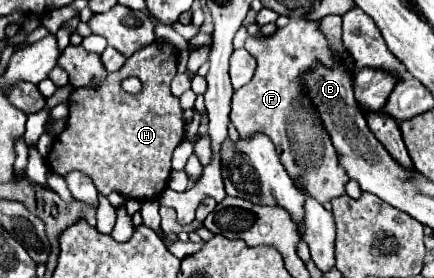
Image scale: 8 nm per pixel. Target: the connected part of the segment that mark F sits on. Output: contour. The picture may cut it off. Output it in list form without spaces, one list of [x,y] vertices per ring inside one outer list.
[[[300,18],[300,20],[292,20],[286,28],[280,28],[276,34],[268,36],[268,40],[266,40],[266,42],[260,42],[260,40],[256,40],[256,38],[252,38],[252,56],[256,58],[258,68],[256,68],[256,72],[254,72],[254,78],[252,78],[246,86],[242,86],[240,90],[236,90],[236,92],[234,92],[234,98],[232,98],[232,112],[230,112],[230,120],[232,120],[232,124],[236,126],[236,130],[240,132],[240,136],[252,136],[254,132],[268,134],[268,138],[272,138],[272,142],[276,144],[276,152],[280,154],[280,160],[284,162],[284,168],[288,170],[290,178],[294,178],[294,184],[296,184],[296,180],[302,180],[302,184],[306,186],[306,190],[308,190],[308,192],[310,192],[310,194],[312,194],[312,196],[314,196],[320,204],[326,204],[326,202],[330,202],[330,200],[332,200],[332,198],[336,198],[336,196],[342,196],[342,194],[344,194],[344,184],[346,184],[350,178],[348,178],[348,176],[346,176],[346,172],[338,166],[338,156],[336,156],[336,150],[334,150],[334,146],[332,146],[332,142],[330,142],[330,136],[328,136],[328,132],[324,130],[322,120],[320,120],[320,116],[318,116],[316,108],[310,104],[308,96],[304,94],[304,90],[302,90],[302,86],[300,86],[300,82],[298,82],[298,76],[302,74],[302,70],[306,70],[308,66],[312,66],[316,58],[318,58],[322,64],[332,66],[332,52],[328,50],[328,42],[326,42],[326,38],[320,34],[320,30],[318,30],[316,22],[310,22],[310,20]]]

